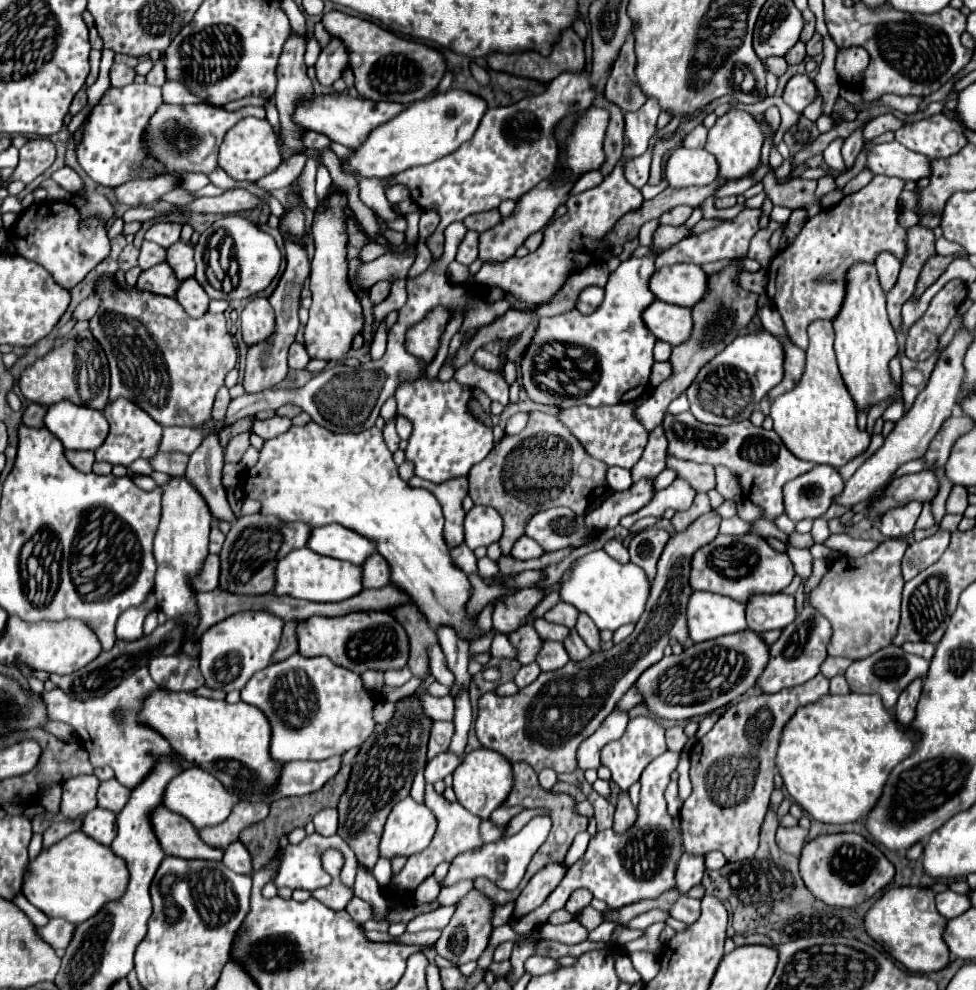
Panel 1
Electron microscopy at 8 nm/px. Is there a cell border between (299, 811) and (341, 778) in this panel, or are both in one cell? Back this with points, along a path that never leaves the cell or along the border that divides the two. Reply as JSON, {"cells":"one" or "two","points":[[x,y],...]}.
{"cells":"one","points":[[321,800]]}

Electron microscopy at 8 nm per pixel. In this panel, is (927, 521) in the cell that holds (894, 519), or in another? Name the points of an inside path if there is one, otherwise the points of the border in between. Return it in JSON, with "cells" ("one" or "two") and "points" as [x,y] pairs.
{"cells":"two","points":[[914,530],[916,522],[922,512],[923,503]]}

